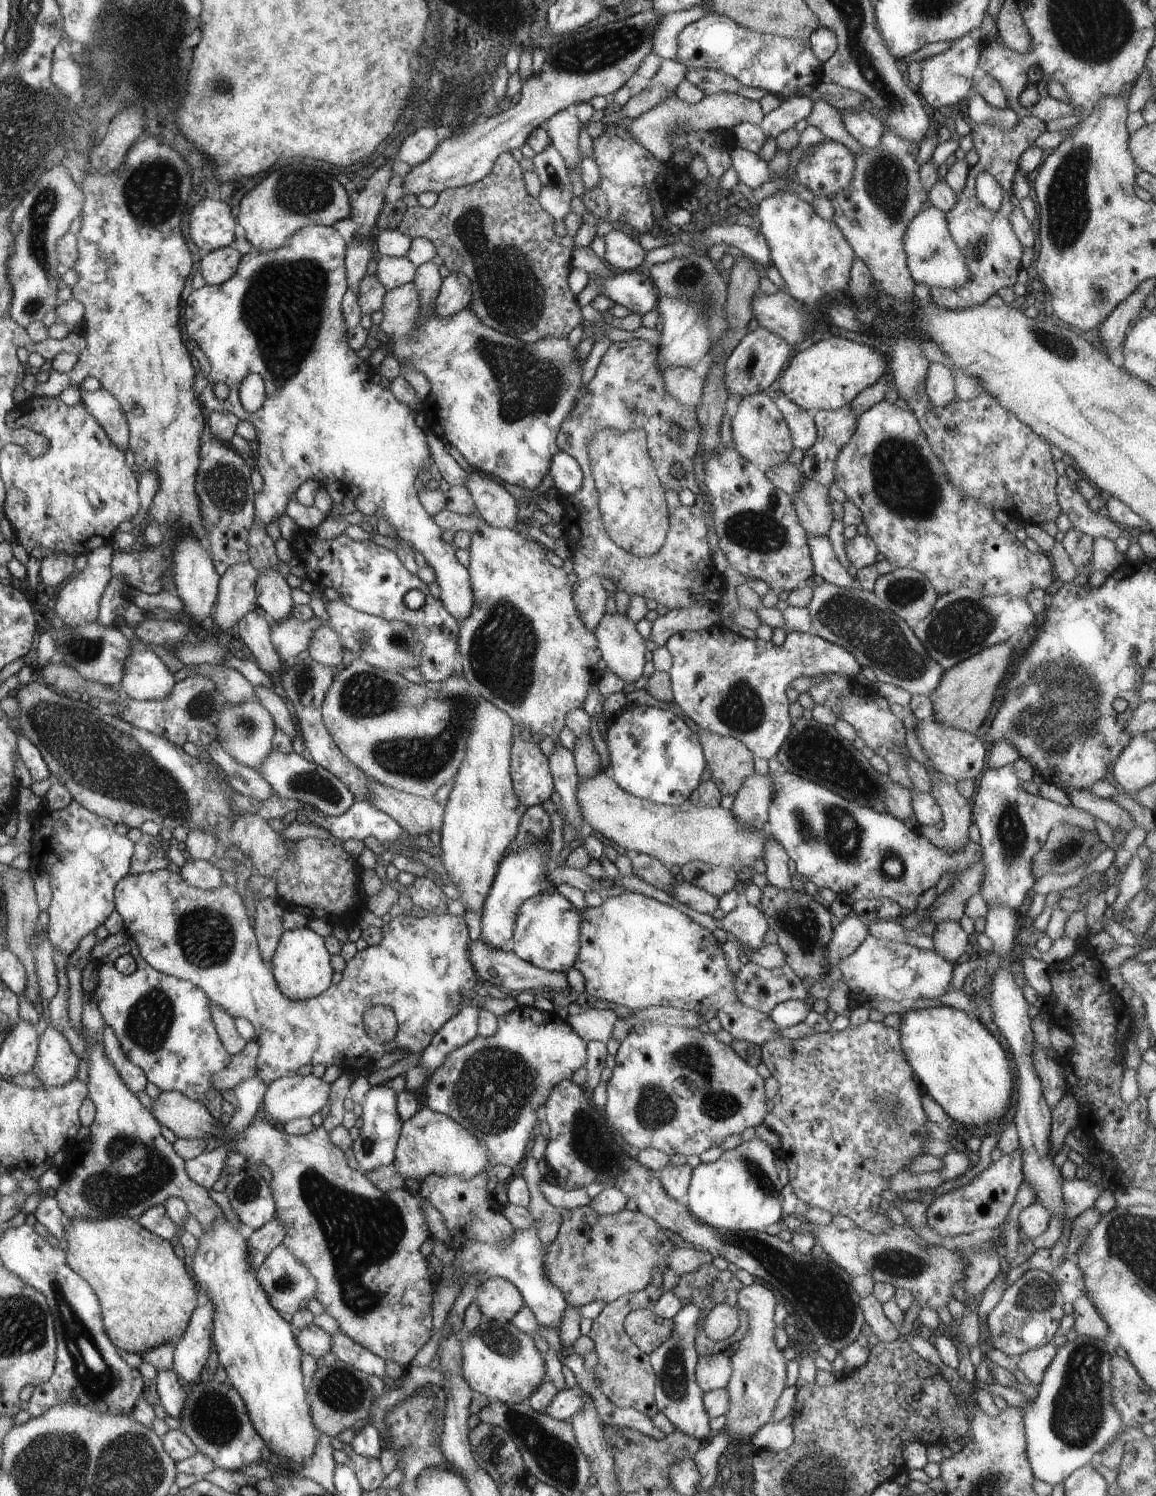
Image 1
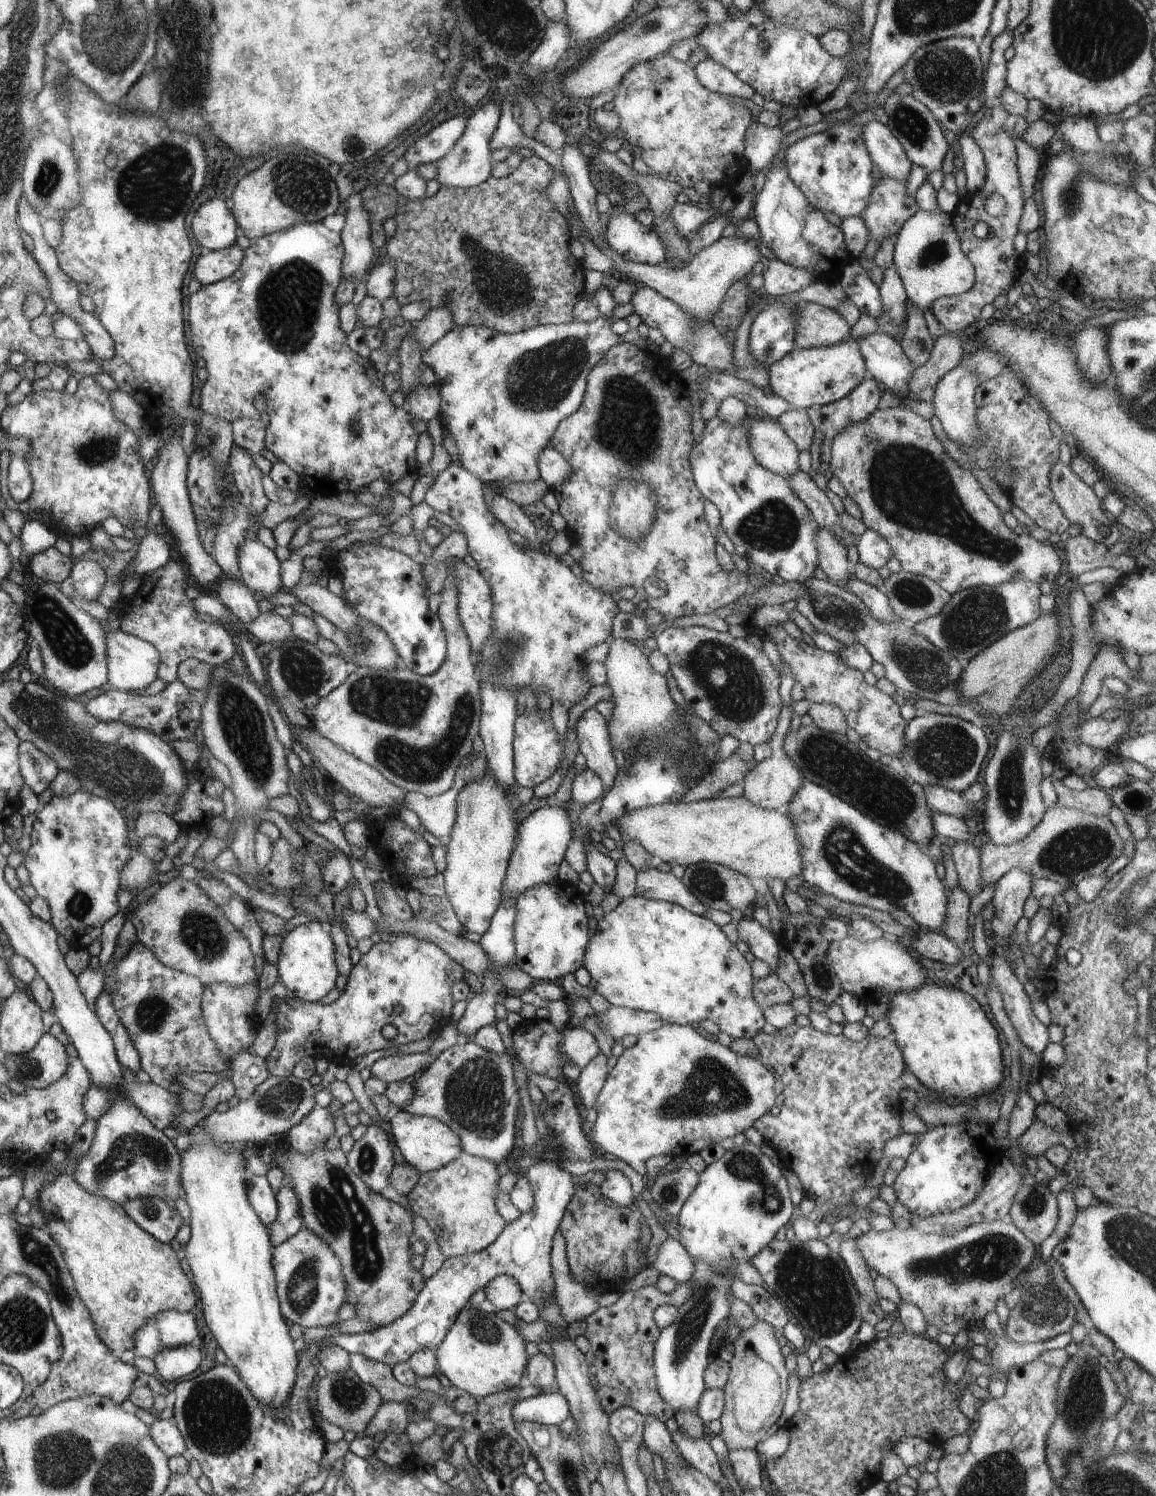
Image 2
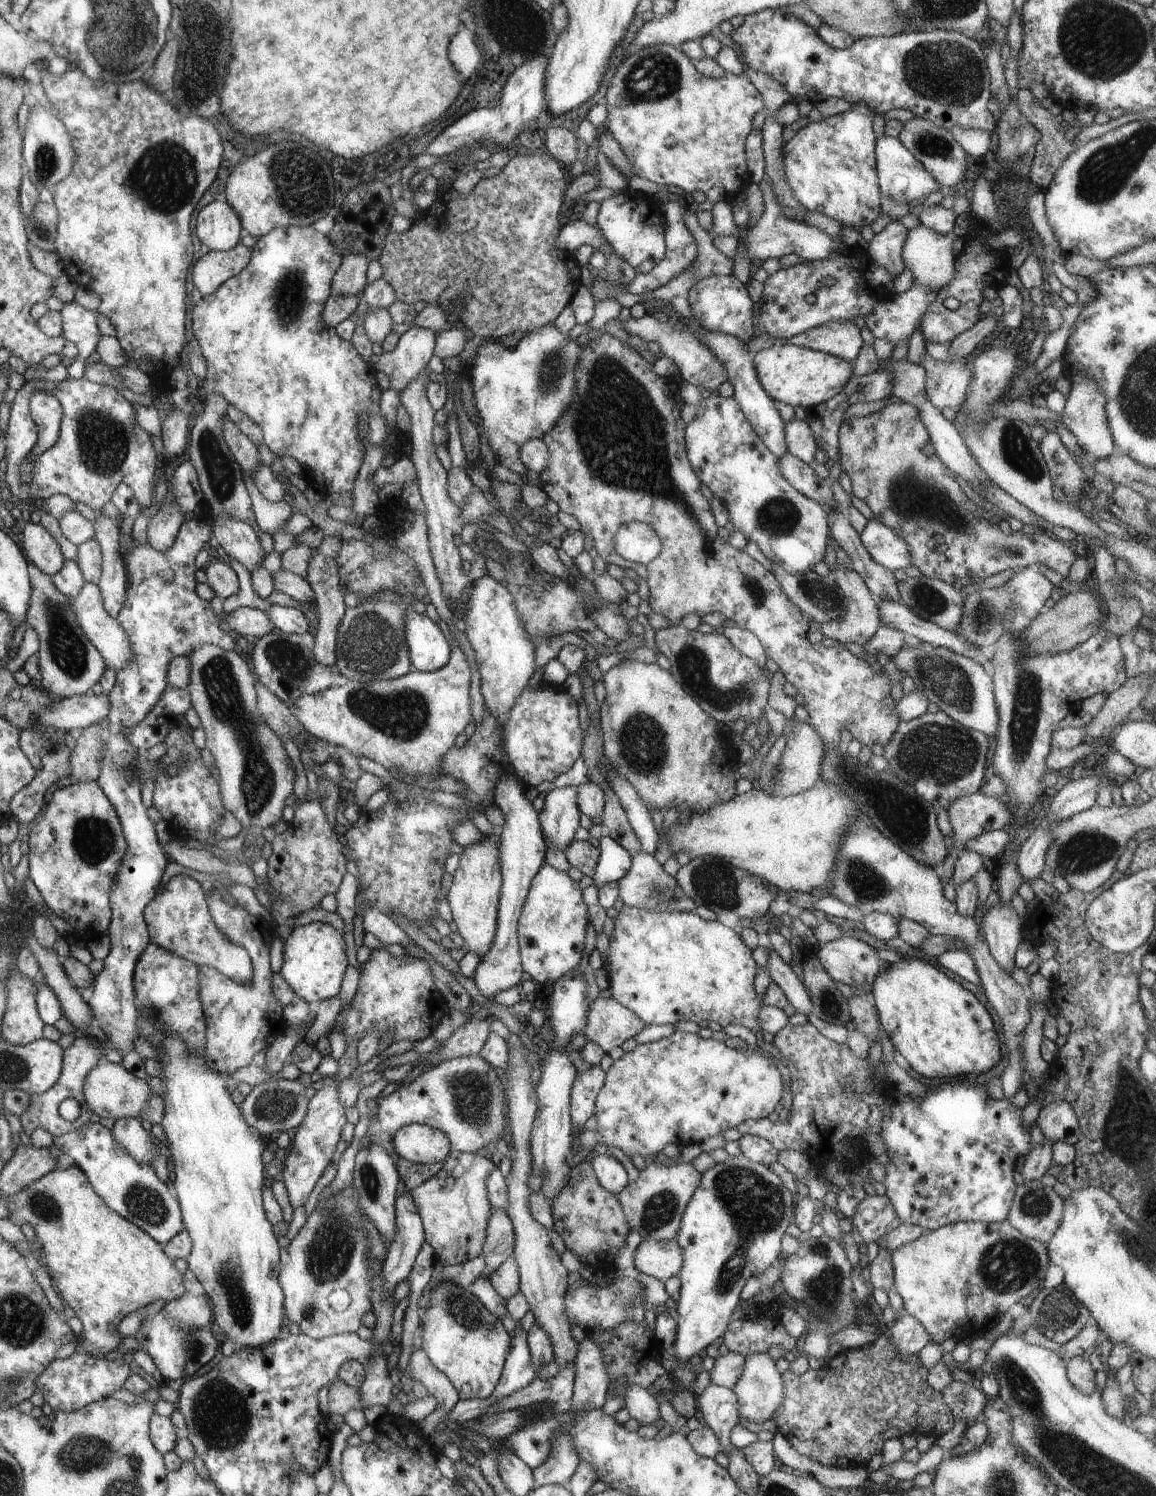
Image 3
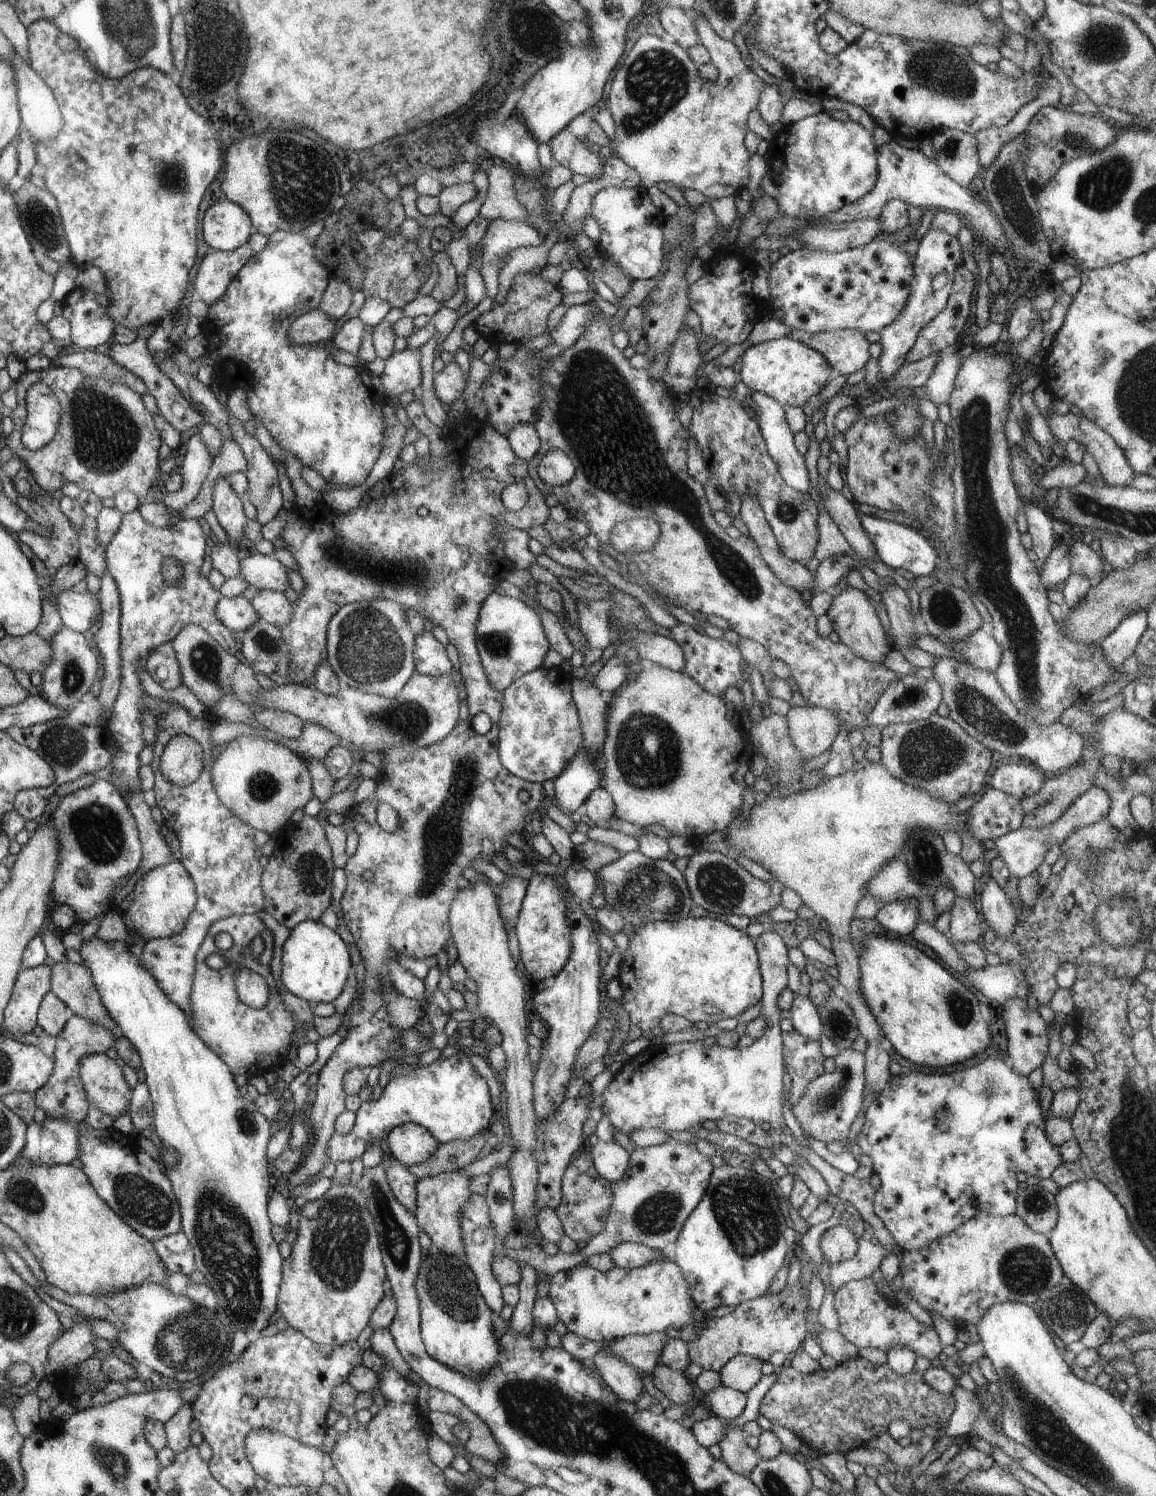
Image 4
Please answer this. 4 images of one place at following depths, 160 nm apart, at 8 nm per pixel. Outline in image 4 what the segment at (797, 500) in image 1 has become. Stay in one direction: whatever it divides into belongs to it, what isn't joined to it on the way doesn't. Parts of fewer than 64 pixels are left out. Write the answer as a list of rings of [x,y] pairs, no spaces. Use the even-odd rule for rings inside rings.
[[[846,587],[838,596],[834,596],[830,610],[826,612],[834,624],[840,643],[848,646],[854,654],[870,664],[884,664],[884,656],[893,648],[876,613],[876,608],[868,600],[867,594],[858,588]]]

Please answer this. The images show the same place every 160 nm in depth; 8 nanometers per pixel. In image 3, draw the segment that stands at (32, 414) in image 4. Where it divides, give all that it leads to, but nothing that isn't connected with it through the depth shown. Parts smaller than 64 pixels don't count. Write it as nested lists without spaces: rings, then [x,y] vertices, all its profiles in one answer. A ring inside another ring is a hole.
[[[43,390],[34,392],[34,396],[30,398],[30,408],[34,408],[34,420],[38,420],[42,434],[38,436],[38,442],[32,448],[32,454],[28,454],[28,458],[22,462],[22,468],[20,468],[22,484],[28,484],[32,480],[30,476],[32,476],[32,468],[34,468],[36,458],[52,448],[58,441],[63,416],[58,398]]]

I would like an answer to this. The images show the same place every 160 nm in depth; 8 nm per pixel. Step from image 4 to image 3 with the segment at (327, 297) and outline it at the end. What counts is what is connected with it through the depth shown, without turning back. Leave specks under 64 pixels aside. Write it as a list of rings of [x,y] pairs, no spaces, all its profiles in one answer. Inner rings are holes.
[[[354,253],[344,256],[344,262],[333,277],[332,294],[348,296],[361,293],[369,284],[366,276],[368,266],[369,261],[366,260],[366,256]]]

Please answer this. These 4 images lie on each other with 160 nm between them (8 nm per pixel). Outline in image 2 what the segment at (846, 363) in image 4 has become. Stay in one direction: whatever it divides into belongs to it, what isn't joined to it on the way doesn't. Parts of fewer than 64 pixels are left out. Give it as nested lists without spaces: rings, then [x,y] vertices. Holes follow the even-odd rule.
[[[801,302],[794,345],[800,349],[826,348],[851,339],[851,327],[836,310]]]

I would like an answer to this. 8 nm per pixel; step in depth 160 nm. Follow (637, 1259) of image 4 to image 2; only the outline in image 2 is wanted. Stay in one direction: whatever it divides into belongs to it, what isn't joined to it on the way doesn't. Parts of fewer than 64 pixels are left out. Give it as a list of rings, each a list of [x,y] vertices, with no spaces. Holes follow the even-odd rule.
[[[672,1236],[660,1245],[656,1259],[651,1264],[661,1275],[666,1275],[674,1280],[678,1285],[690,1281],[694,1266],[692,1258],[686,1252],[686,1248]]]

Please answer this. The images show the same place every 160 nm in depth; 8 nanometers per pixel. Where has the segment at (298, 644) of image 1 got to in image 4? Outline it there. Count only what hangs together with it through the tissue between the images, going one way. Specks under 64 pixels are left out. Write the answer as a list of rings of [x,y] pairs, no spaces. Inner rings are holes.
[[[242,595],[235,598],[221,596],[216,610],[216,617],[220,618],[221,624],[234,632],[246,632],[261,620],[251,602]]]

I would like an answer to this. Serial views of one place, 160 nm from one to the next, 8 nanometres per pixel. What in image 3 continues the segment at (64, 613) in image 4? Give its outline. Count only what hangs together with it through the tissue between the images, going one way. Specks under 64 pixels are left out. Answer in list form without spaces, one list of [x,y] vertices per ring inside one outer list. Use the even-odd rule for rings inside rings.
[[[85,583],[82,586],[80,597],[73,601],[72,608],[74,608],[76,620],[80,624],[80,630],[86,634],[86,638],[102,654],[107,667],[116,672],[126,668],[126,664],[130,664],[130,660],[134,659],[132,645],[129,642],[129,638],[126,637],[125,630],[122,629],[120,622],[105,609],[104,597],[98,585]]]

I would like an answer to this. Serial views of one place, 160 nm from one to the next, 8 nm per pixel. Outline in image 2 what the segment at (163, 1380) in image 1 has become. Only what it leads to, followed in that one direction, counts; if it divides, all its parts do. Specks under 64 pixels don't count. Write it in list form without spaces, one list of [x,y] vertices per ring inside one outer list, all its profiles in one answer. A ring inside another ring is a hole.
[[[199,1342],[186,1344],[186,1346],[176,1346],[175,1348],[164,1348],[152,1358],[156,1374],[166,1382],[180,1381],[186,1374],[192,1374],[200,1362]]]

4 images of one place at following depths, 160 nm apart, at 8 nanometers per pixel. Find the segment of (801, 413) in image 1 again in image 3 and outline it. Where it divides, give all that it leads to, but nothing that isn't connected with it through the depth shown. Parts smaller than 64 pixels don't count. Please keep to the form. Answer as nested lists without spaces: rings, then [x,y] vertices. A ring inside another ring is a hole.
[[[792,420],[784,426],[786,445],[792,456],[806,464],[815,461],[814,455],[818,450],[818,444],[814,439],[811,427],[802,420]]]

